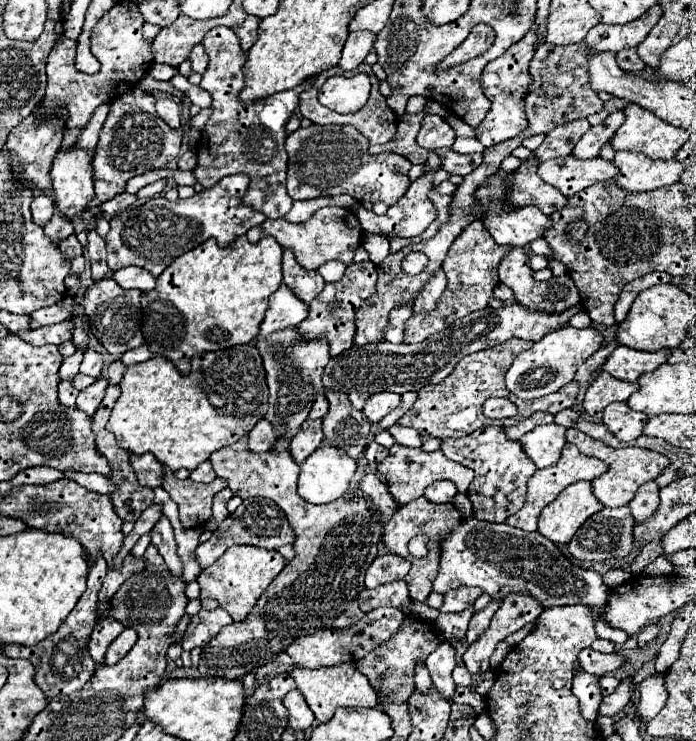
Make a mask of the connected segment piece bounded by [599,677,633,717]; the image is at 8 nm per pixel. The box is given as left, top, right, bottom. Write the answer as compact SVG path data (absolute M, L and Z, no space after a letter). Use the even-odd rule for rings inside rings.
M633 677L621 679L619 687L615 689L615 693L605 695L603 699L601 699L599 715L615 717L617 713L623 710L623 707L625 707L625 705L629 703L629 699L631 699L631 683L633 683Z

